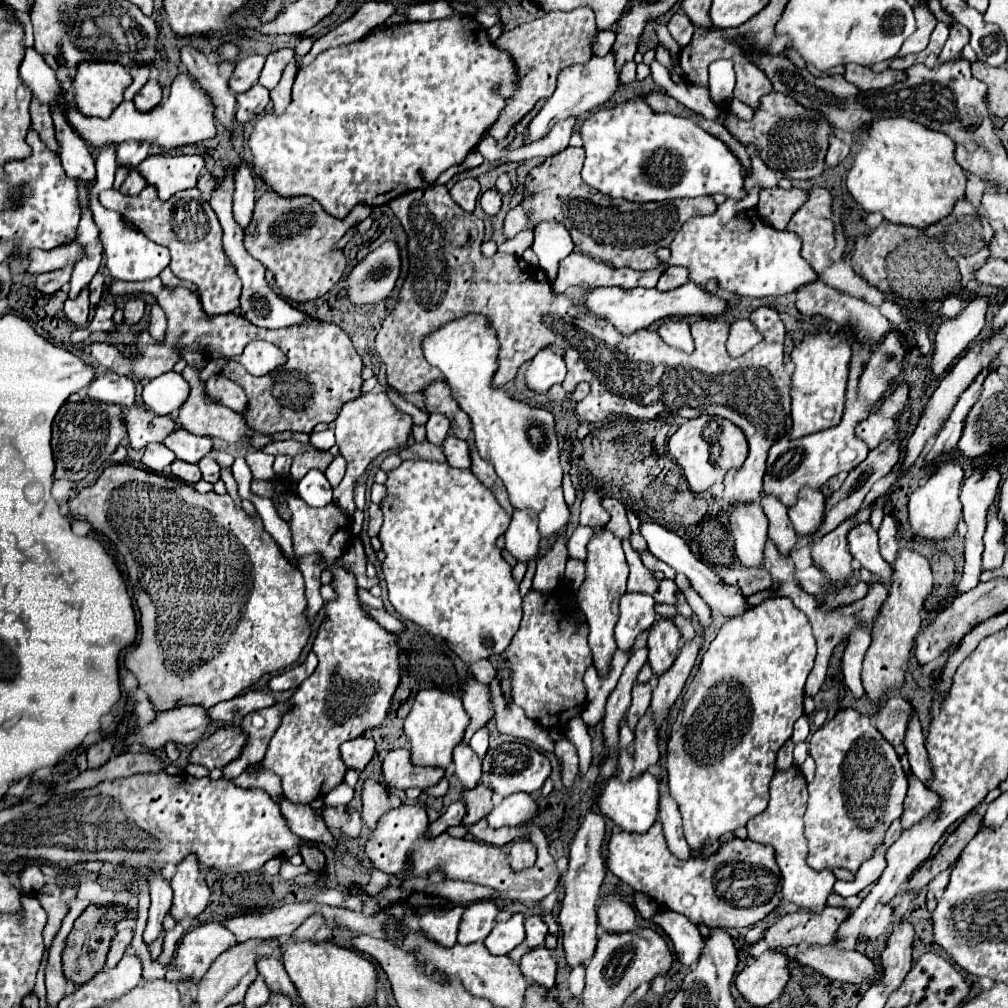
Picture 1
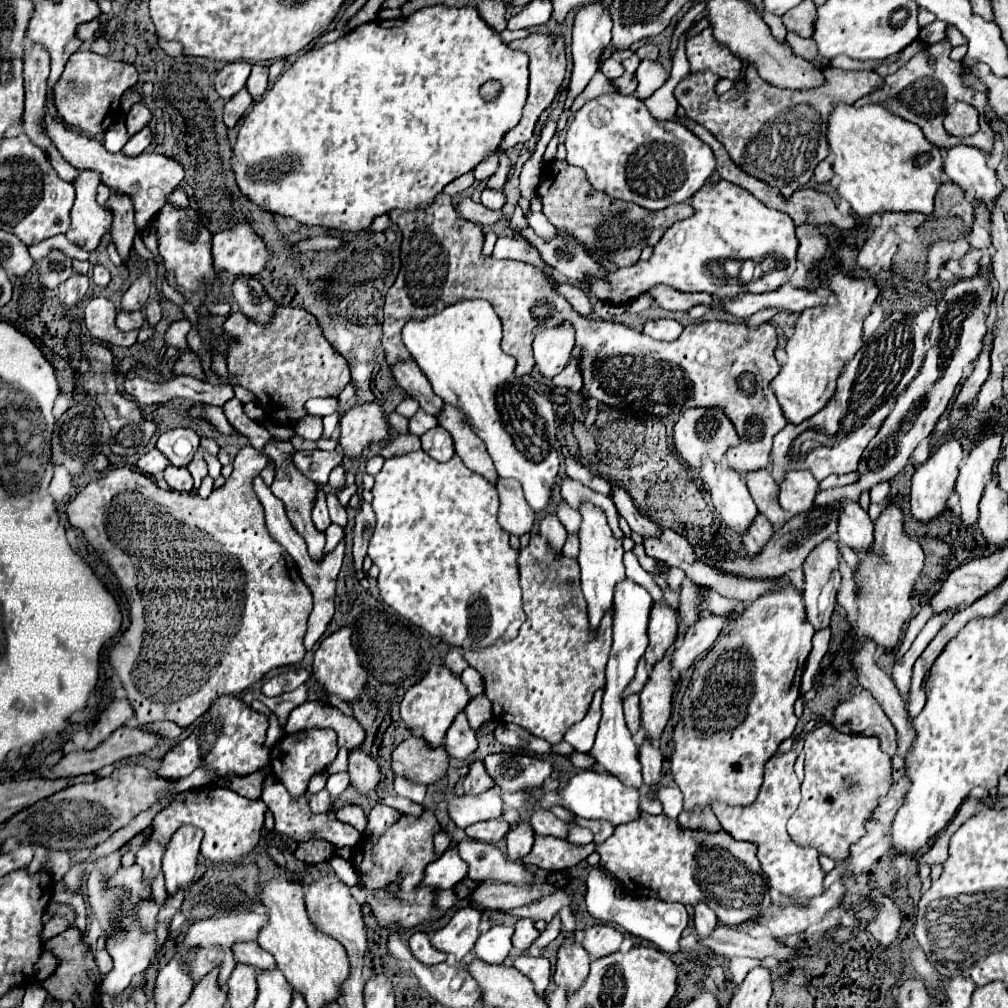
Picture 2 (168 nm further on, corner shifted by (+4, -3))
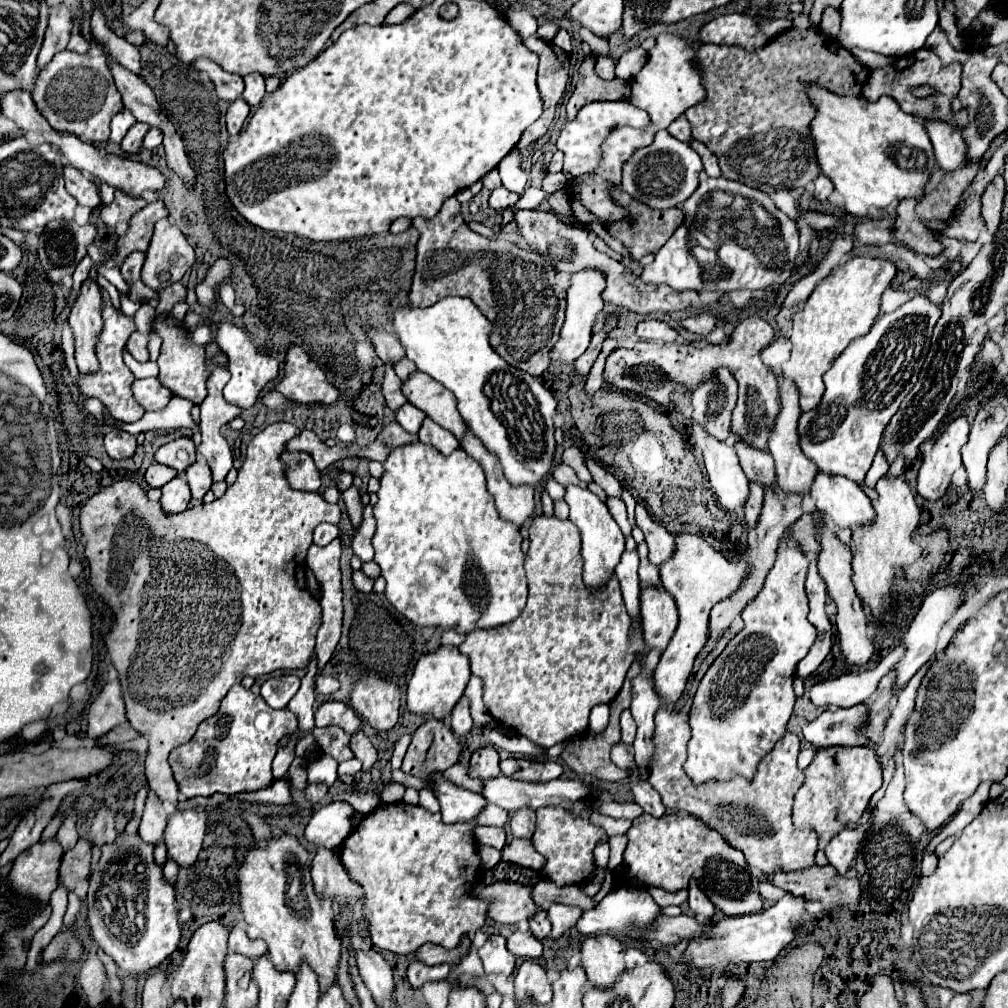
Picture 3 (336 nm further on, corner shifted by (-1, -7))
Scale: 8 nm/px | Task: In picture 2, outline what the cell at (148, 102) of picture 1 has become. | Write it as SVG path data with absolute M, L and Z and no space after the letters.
M134 104L132 110L126 114L126 130L130 136L134 136L134 132L142 130L148 122L150 122L152 114L146 108L146 104Z

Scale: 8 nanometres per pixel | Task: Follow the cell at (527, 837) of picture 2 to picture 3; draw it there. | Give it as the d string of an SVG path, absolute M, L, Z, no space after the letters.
M513 812L509 820L511 832L519 840L531 840L535 834L535 812Z

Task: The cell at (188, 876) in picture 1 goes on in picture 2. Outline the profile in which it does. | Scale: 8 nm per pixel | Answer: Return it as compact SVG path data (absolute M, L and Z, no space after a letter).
M182 826L170 838L164 858L162 870L166 876L166 890L172 894L178 886L186 886L192 882L196 872L196 858L200 852L202 830L194 826Z

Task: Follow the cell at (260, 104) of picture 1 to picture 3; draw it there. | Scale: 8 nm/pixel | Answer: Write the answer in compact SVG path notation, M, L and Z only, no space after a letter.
M237 98L237 100L229 106L229 110L227 110L227 114L225 114L225 120L227 120L227 132L229 132L231 136L235 136L235 134L241 132L243 122L245 122L245 118L249 116L249 110L251 110L251 108L249 108L247 102L241 100L241 98Z

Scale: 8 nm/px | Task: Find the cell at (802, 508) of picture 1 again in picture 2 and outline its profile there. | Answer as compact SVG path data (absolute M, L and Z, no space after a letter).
M806 470L786 472L786 478L780 484L780 506L788 510L790 516L810 510L814 496L818 490L818 482Z

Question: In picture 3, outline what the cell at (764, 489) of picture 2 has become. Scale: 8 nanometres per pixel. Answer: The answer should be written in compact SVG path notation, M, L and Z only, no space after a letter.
M735 442L735 450L749 482L759 484L761 488L775 488L777 476L775 476L773 458L769 452L759 452L743 442Z

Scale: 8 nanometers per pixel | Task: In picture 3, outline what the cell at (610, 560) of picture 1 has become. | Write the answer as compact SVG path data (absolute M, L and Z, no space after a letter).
M569 486L565 492L565 502L569 504L569 520L579 528L581 532L581 554L585 560L585 570L583 570L583 580L587 588L603 588L615 574L615 566L621 562L621 554L625 552L625 538L621 534L621 528L613 520L611 512L607 506L589 490L579 488L579 486Z

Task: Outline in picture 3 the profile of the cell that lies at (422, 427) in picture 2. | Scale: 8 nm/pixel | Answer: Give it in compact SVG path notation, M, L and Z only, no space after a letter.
M403 404L397 412L395 412L395 418L397 418L397 422L401 422L401 426L405 428L405 432L409 432L409 434L417 434L419 432L419 428L421 428L421 424L423 424L423 420L427 418L425 416L425 412L421 412L419 408L415 408L413 404Z

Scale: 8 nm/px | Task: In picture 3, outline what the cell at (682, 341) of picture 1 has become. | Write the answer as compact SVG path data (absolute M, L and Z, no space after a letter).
M643 320L639 322L635 332L643 340L657 340L657 342L675 342L679 338L679 332L675 328L659 320Z

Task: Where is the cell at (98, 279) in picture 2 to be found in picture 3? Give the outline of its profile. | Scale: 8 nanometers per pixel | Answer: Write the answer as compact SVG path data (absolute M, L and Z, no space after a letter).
M157 198L153 202L149 202L133 220L131 226L127 230L125 236L119 238L117 242L117 250L115 254L111 254L111 260L107 262L111 268L121 268L121 262L133 252L133 250L147 250L149 242L153 238L153 230L155 230L155 222L159 218L169 218L169 210L167 206Z

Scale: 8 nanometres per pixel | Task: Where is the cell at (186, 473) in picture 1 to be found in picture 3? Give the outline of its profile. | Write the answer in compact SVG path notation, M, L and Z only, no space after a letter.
M175 476L173 480L169 480L163 486L161 506L165 512L169 512L169 514L183 512L189 506L189 500L191 500L191 492L189 492L189 486L185 484L185 480L181 476Z

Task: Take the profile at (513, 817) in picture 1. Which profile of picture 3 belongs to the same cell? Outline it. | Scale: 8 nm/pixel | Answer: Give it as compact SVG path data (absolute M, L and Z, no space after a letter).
M441 774L429 776L429 780L435 782L435 794L441 804L441 816L443 822L447 824L455 824L455 822L473 824L477 816L483 812L483 808L487 806L485 796L463 790L451 784L449 780L443 780Z

